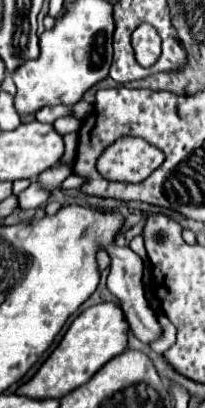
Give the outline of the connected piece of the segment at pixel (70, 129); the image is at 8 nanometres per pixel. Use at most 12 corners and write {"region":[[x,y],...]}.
{"region":[[60,117],[54,129],[60,135],[74,133],[80,127],[76,117]]}

